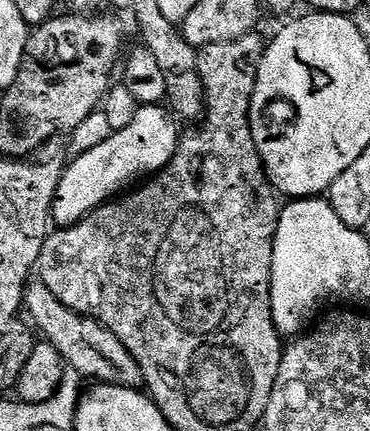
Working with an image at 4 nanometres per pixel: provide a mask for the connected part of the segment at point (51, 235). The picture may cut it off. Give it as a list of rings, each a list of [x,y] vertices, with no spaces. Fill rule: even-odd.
[[[258,32],[247,33],[241,39],[233,39],[229,43],[207,45],[198,50],[197,71],[203,84],[205,102],[205,119],[198,122],[199,129],[184,132],[179,138],[179,146],[175,148],[173,159],[164,169],[160,169],[146,183],[132,188],[126,195],[112,199],[100,209],[94,209],[88,217],[81,218],[75,225],[56,228],[48,232],[45,247],[41,247],[37,277],[65,307],[81,316],[91,317],[113,333],[128,349],[129,355],[140,368],[142,384],[152,401],[159,397],[159,359],[165,349],[209,349],[209,335],[201,333],[203,325],[235,325],[235,327],[274,327],[271,314],[271,260],[273,259],[273,243],[281,212],[281,201],[277,196],[271,180],[259,158],[257,145],[254,143],[253,131],[250,129],[250,103],[255,87],[255,76],[259,73],[259,60],[263,58],[265,41],[259,38]],[[231,257],[231,301],[227,301],[227,273],[223,273],[223,261]]]

